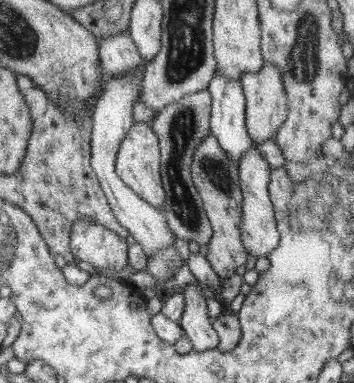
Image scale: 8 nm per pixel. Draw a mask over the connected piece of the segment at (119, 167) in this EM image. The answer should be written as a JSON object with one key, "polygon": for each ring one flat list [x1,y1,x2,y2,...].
{"polygon":[[136,122,129,129,126,137,119,145,117,160,115,163,116,173,123,183,131,187,144,201,157,209,162,209,165,203,165,189,161,178,161,149,158,136,151,125]]}

